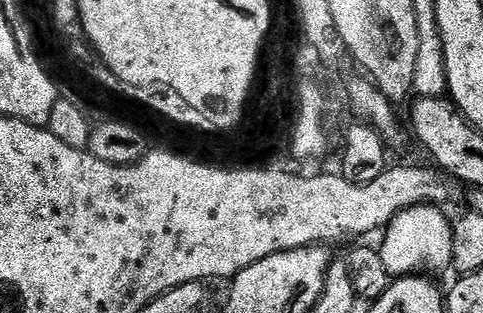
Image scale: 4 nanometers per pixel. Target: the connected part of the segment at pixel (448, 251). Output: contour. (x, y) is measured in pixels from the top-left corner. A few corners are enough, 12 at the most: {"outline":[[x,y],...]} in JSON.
{"outline":[[435,204],[391,220],[378,250],[393,277],[448,271],[450,219]]}

